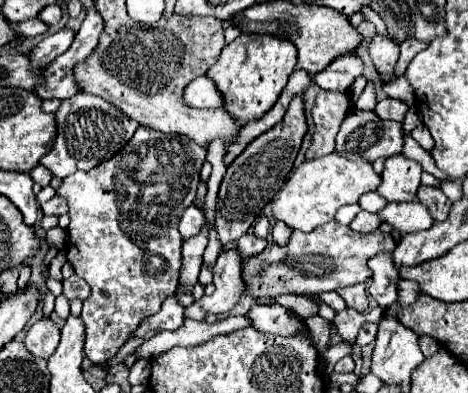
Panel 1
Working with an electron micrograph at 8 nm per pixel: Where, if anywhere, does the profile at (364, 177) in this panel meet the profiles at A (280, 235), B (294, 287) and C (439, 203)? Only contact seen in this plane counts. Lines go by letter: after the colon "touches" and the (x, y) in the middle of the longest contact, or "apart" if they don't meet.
A: touches (285, 225)
B: touches (313, 228)
C: apart

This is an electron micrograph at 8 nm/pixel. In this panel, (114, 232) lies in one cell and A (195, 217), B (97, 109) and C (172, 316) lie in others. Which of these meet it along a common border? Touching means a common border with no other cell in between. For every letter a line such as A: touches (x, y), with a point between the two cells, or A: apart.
A: touches (179, 220)
B: touches (107, 160)
C: touches (154, 313)

